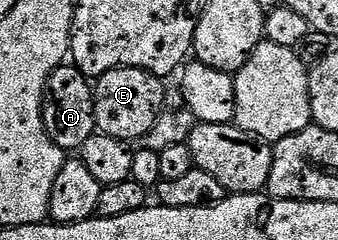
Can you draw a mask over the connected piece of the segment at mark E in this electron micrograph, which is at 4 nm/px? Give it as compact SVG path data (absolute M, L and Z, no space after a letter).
M145 69L107 71L96 78L93 90L98 130L120 141L136 142L143 135L147 135L147 131L151 131L155 119L161 114L166 88L166 82L162 78Z

